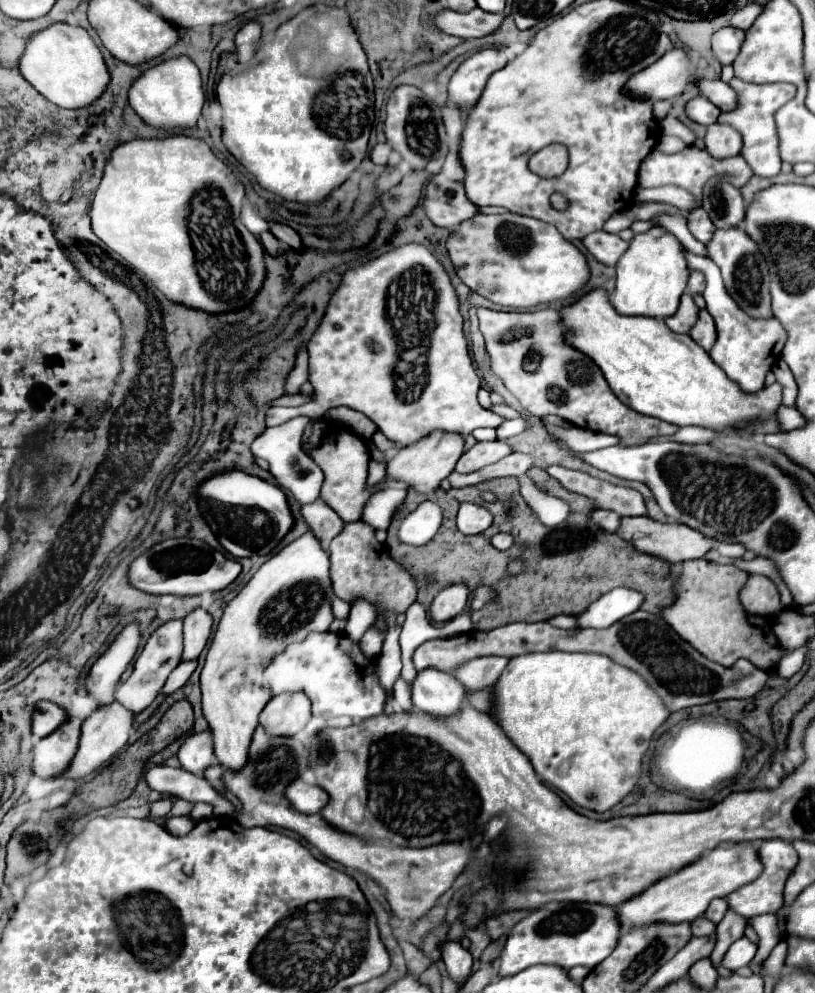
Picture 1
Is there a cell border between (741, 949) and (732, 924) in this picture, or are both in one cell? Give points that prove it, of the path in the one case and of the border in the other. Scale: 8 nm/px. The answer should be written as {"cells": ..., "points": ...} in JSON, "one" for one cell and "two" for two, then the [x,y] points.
{"cells":"two","points":[[726,972],[726,969],[722,966],[722,960],[724,959],[726,952],[730,949],[730,946],[738,938],[742,938],[742,936],[745,936]]}

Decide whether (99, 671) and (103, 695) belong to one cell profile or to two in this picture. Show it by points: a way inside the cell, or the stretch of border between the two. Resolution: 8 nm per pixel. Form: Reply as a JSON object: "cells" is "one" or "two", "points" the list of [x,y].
{"cells":"one","points":[[107,673]]}

